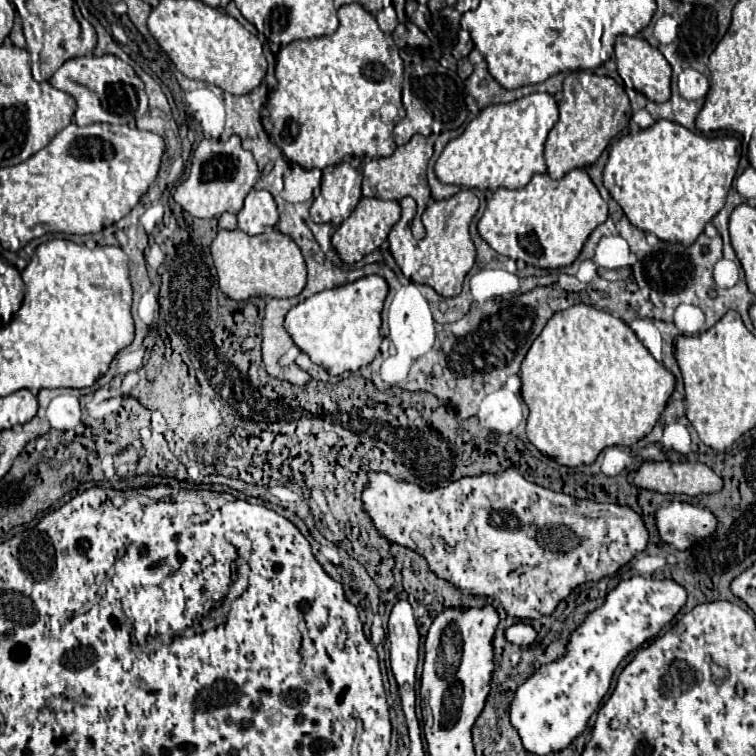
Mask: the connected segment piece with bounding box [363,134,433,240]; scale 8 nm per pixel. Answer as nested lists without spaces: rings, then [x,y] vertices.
[[[415,134],[407,144],[397,146],[397,150],[387,158],[373,158],[363,166],[363,196],[367,198],[381,198],[381,200],[403,200],[405,196],[411,196],[417,202],[417,213],[411,225],[411,231],[415,239],[425,237],[425,228],[421,216],[431,200],[429,186],[427,186],[427,162],[433,155],[433,146],[427,138],[421,134]]]

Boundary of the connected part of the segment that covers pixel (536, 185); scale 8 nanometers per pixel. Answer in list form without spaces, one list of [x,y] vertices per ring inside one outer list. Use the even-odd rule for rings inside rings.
[[[575,168],[561,180],[553,180],[549,174],[537,174],[521,190],[495,190],[477,224],[477,230],[495,252],[551,270],[573,264],[589,234],[605,220],[607,202],[597,192],[589,174]]]

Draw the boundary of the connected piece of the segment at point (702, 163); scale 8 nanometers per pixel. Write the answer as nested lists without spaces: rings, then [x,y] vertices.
[[[657,120],[653,126],[639,130],[635,134],[621,136],[609,150],[609,160],[603,170],[603,182],[609,190],[611,198],[623,208],[629,222],[643,230],[655,234],[659,240],[689,246],[703,232],[705,224],[713,220],[713,216],[725,206],[727,192],[737,172],[737,164],[741,158],[739,140],[733,136],[725,138],[703,138],[683,128],[677,122]]]

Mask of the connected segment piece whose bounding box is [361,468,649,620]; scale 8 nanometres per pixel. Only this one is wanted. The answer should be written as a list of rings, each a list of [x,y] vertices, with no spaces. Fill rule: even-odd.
[[[513,468],[505,470],[501,476],[485,474],[461,478],[431,492],[425,492],[409,482],[399,482],[385,472],[371,472],[369,478],[369,486],[361,498],[381,536],[423,554],[439,578],[449,580],[463,592],[499,600],[503,608],[517,618],[533,620],[551,614],[577,586],[615,574],[621,566],[643,552],[649,540],[643,518],[629,506],[599,504],[593,500],[557,494],[527,482]],[[417,536],[429,538],[433,548],[429,552],[423,550],[417,544]]]

